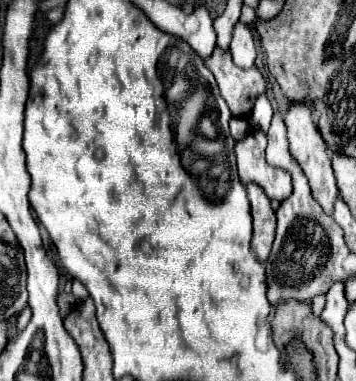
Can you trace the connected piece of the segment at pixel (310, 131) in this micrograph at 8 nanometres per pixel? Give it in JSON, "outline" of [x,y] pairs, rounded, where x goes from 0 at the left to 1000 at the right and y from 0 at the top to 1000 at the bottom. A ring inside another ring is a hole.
{"outline":[[[820,273],[798,320],[803,320],[803,336],[809,336],[809,367],[815,367],[820,409],[837,420],[837,430],[860,451],[860,462],[871,472],[876,509],[893,525],[893,535],[910,546],[916,562],[933,562],[938,525],[949,520],[949,493],[944,493],[944,467],[938,467],[933,436],[927,436],[927,415],[921,415],[921,399],[916,399],[916,378],[910,378],[893,336],[882,325],[876,283],[860,278],[860,273]]]}

